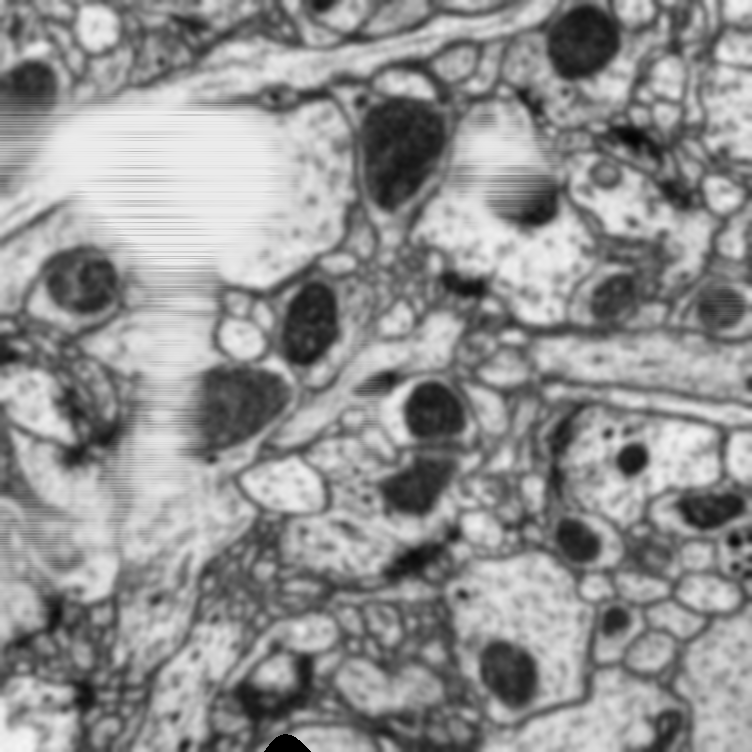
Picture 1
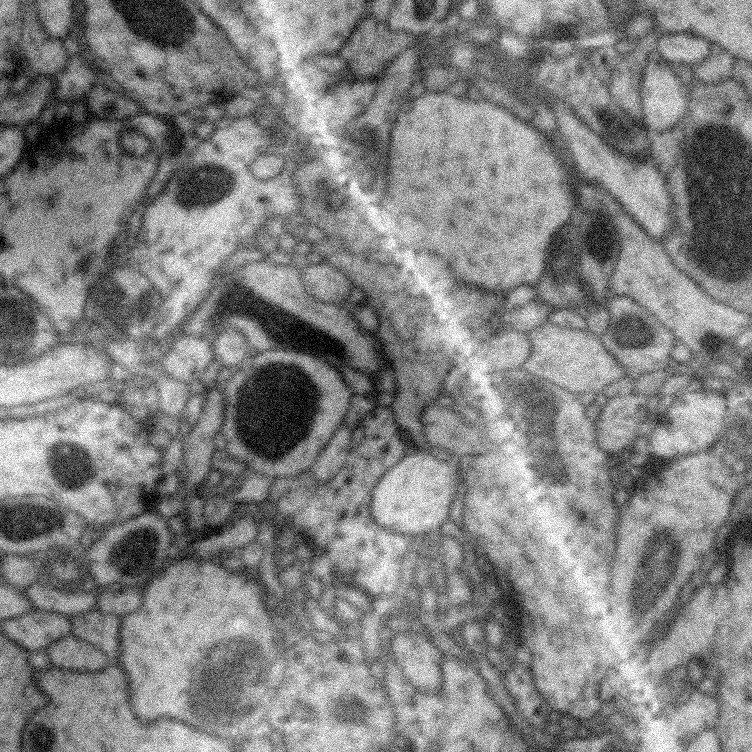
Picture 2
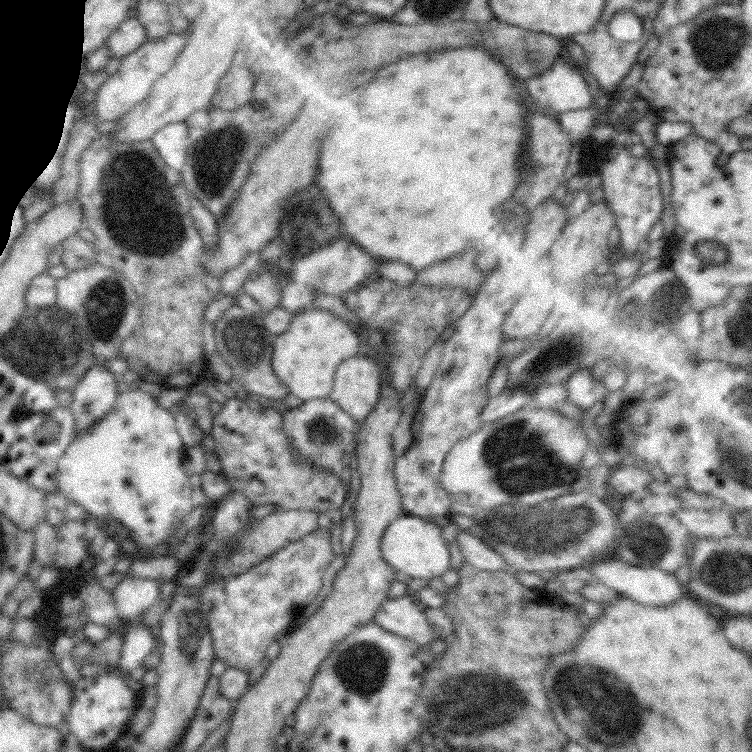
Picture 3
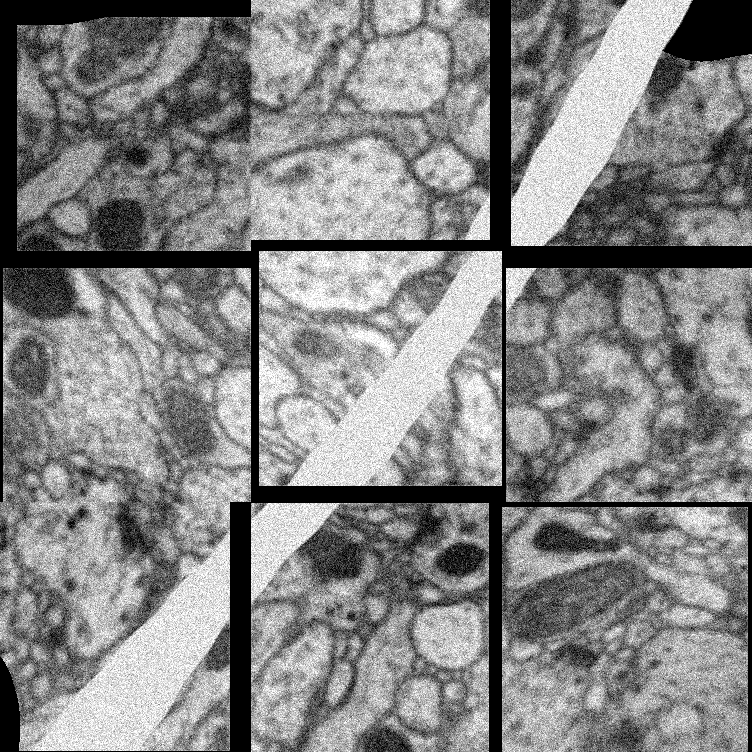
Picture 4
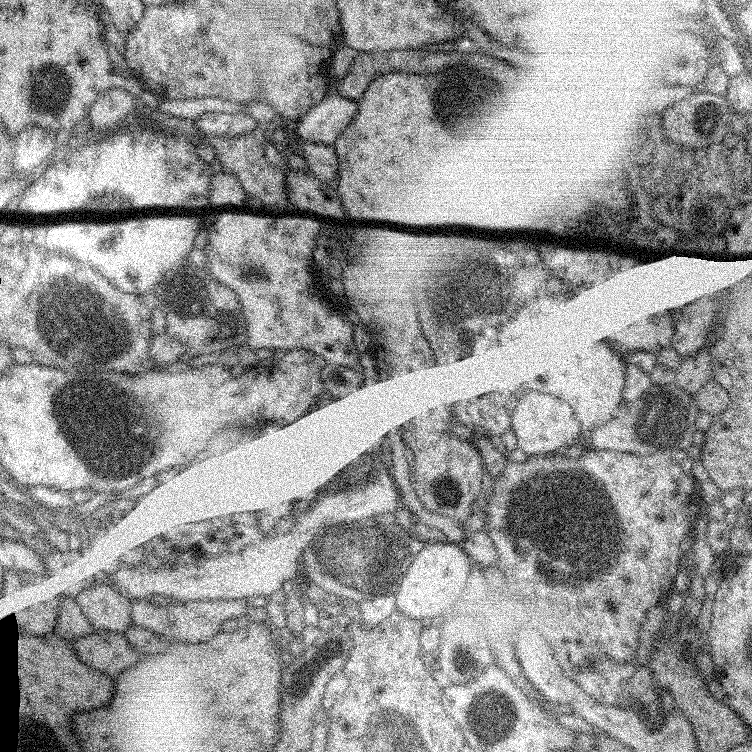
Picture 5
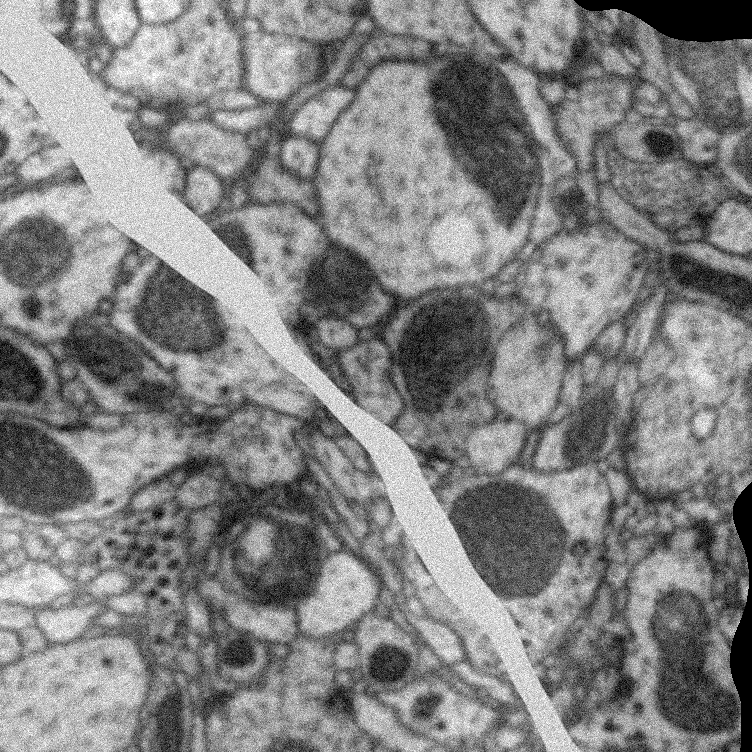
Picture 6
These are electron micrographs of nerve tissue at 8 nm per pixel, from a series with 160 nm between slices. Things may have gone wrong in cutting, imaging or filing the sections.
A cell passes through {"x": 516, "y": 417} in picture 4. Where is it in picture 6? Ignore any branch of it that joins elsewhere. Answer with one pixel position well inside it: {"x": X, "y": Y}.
{"x": 334, "y": 334}

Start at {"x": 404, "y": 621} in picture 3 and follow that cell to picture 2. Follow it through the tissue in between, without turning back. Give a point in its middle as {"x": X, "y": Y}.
{"x": 416, "y": 657}

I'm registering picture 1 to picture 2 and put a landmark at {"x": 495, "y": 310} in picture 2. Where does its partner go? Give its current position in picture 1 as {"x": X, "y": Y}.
{"x": 280, "y": 302}

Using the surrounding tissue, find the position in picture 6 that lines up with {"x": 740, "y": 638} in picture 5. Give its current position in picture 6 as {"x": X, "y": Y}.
{"x": 668, "y": 606}

